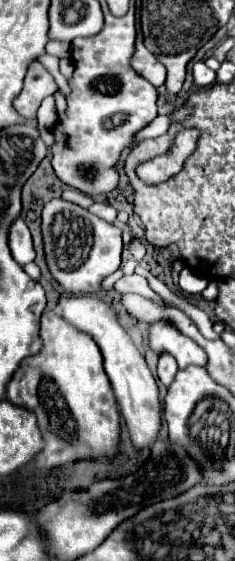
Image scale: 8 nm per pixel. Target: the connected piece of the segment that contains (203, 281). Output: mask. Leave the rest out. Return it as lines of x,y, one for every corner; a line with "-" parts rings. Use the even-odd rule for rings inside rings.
183,268
181,274
179,274
179,288
187,294
199,294
207,288
209,280
207,278
201,278
197,274
193,274
189,268

